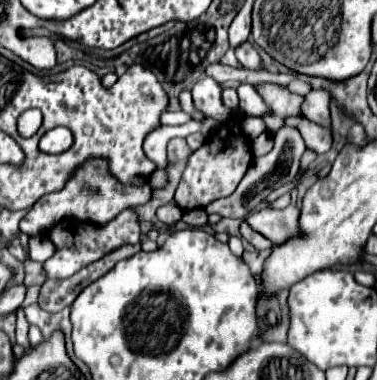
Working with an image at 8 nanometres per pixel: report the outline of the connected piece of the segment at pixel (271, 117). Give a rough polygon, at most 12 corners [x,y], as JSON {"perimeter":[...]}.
{"perimeter":[[257,83],[269,131],[301,113],[303,95],[279,83]]}

